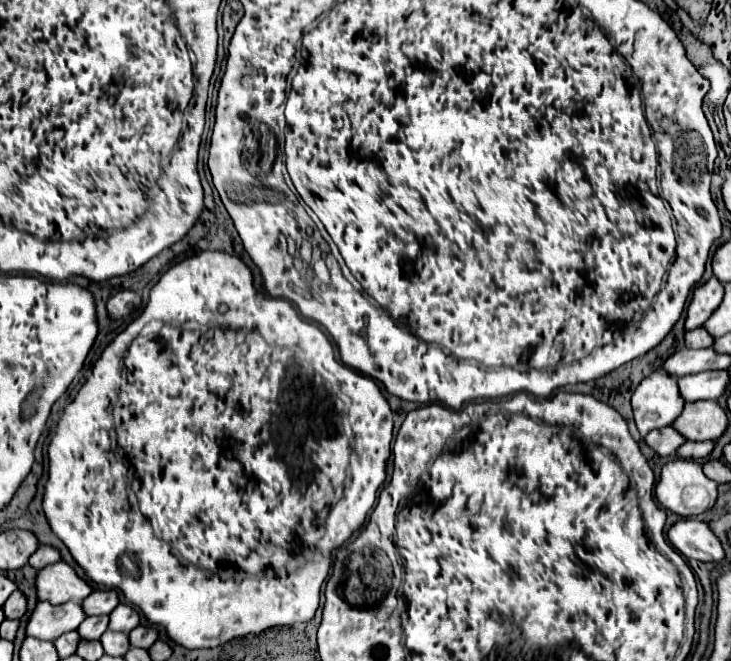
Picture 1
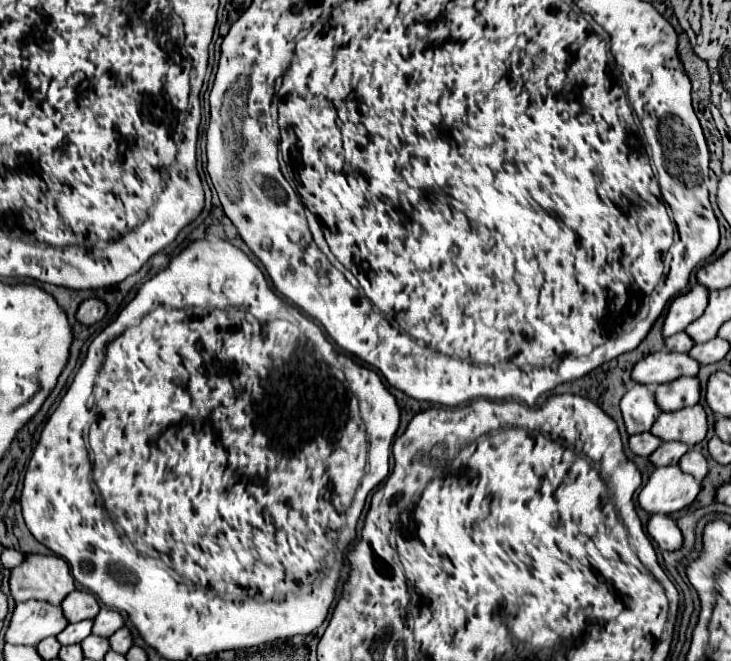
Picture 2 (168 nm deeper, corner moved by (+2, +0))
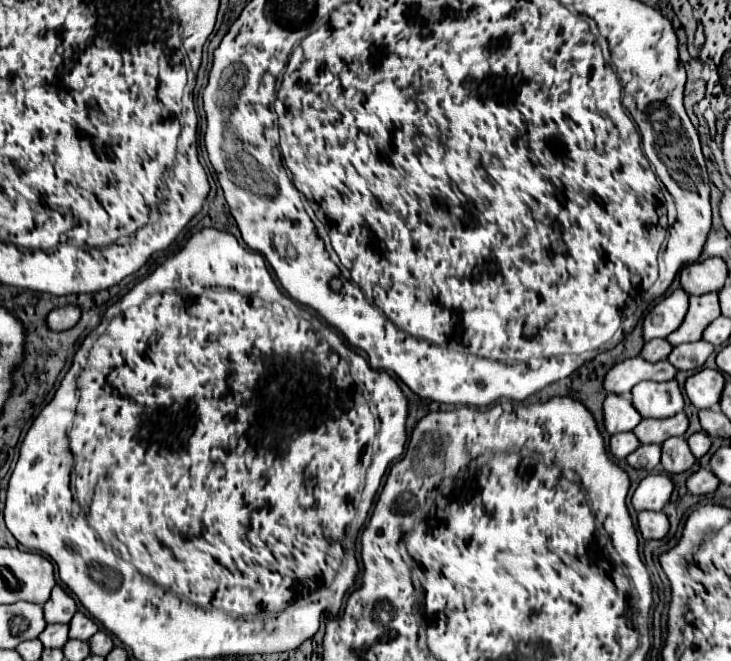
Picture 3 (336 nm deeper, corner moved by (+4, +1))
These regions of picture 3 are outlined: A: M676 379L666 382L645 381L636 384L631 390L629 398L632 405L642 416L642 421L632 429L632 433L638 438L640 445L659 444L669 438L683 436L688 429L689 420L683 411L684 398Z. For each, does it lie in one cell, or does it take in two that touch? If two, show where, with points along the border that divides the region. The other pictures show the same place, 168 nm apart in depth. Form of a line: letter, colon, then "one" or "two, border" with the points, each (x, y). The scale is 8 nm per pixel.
A: two, border (683, 411), (665, 417), (643, 419)

